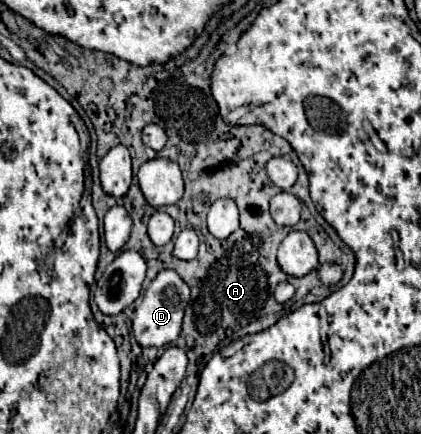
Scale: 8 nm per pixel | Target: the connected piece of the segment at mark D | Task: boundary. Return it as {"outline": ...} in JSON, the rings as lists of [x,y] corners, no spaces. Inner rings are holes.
{"outline":[[[172,269],[160,271],[156,275],[156,279],[144,291],[142,301],[134,311],[136,315],[132,321],[132,331],[134,331],[136,341],[142,347],[164,347],[164,345],[176,341],[180,335],[180,329],[182,329],[182,317],[184,317],[184,309],[186,309],[188,301],[190,301],[190,289],[184,283],[184,279]]]}

